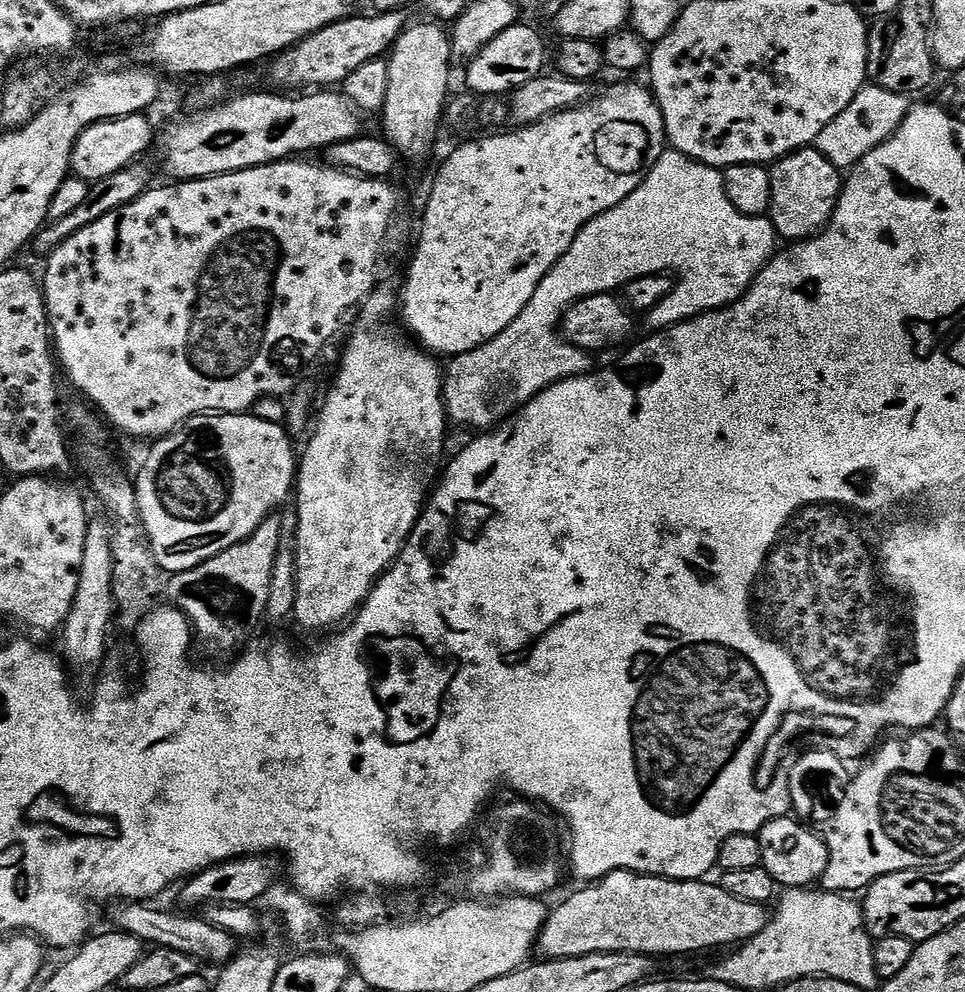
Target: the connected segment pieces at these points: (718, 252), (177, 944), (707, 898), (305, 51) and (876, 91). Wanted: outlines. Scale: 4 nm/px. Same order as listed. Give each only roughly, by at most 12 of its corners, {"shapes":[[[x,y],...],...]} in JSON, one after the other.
{"shapes":[[[665,150],[502,334],[447,361],[447,419],[491,430],[585,375],[569,306],[674,274],[649,329],[744,299],[777,248],[721,169]],[[116,902],[113,929],[223,966],[237,937],[196,914]],[[612,872],[549,911],[539,955],[739,945],[765,905]],[[407,11],[353,14],[271,61],[280,90],[340,86],[408,29]],[[869,83],[814,146],[851,170],[902,126],[905,93]]]}

